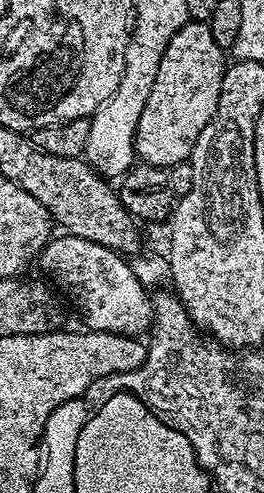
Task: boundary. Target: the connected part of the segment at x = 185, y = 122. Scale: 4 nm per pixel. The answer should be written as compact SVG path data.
M208 22L185 23L179 29L179 33L171 37L159 61L159 73L155 73L155 85L151 85L151 93L147 93L147 105L143 105L143 113L139 117L135 155L142 164L170 169L177 163L186 162L192 156L193 146L197 144L199 133L203 133L203 129L213 120L213 114L219 105L219 93L227 66L225 55L226 52L219 45L215 45L215 37L211 37Z

